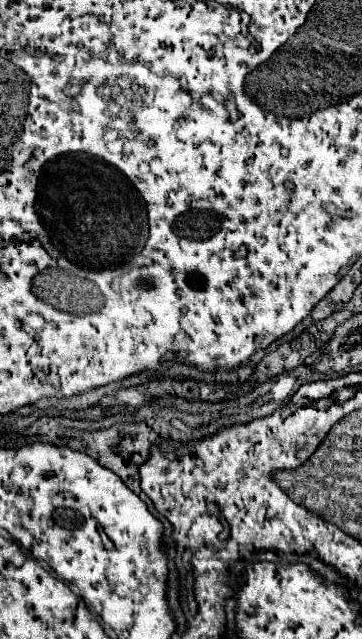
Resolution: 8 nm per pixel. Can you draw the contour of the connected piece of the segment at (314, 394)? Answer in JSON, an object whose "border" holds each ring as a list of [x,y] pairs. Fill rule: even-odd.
{"border":[[[329,381],[307,383],[305,387],[301,387],[301,393],[297,393],[297,397],[307,397],[311,401],[317,401],[317,397],[325,399],[325,397],[329,397]]]}

